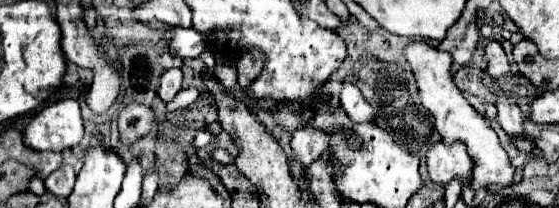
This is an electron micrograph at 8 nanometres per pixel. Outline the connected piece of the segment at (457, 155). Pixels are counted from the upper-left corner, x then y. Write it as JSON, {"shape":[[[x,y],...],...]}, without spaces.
{"shape":[[[442,140],[432,144],[428,154],[428,174],[432,182],[446,184],[454,176],[468,176],[472,170],[472,158],[464,146],[464,142],[444,144]]]}

